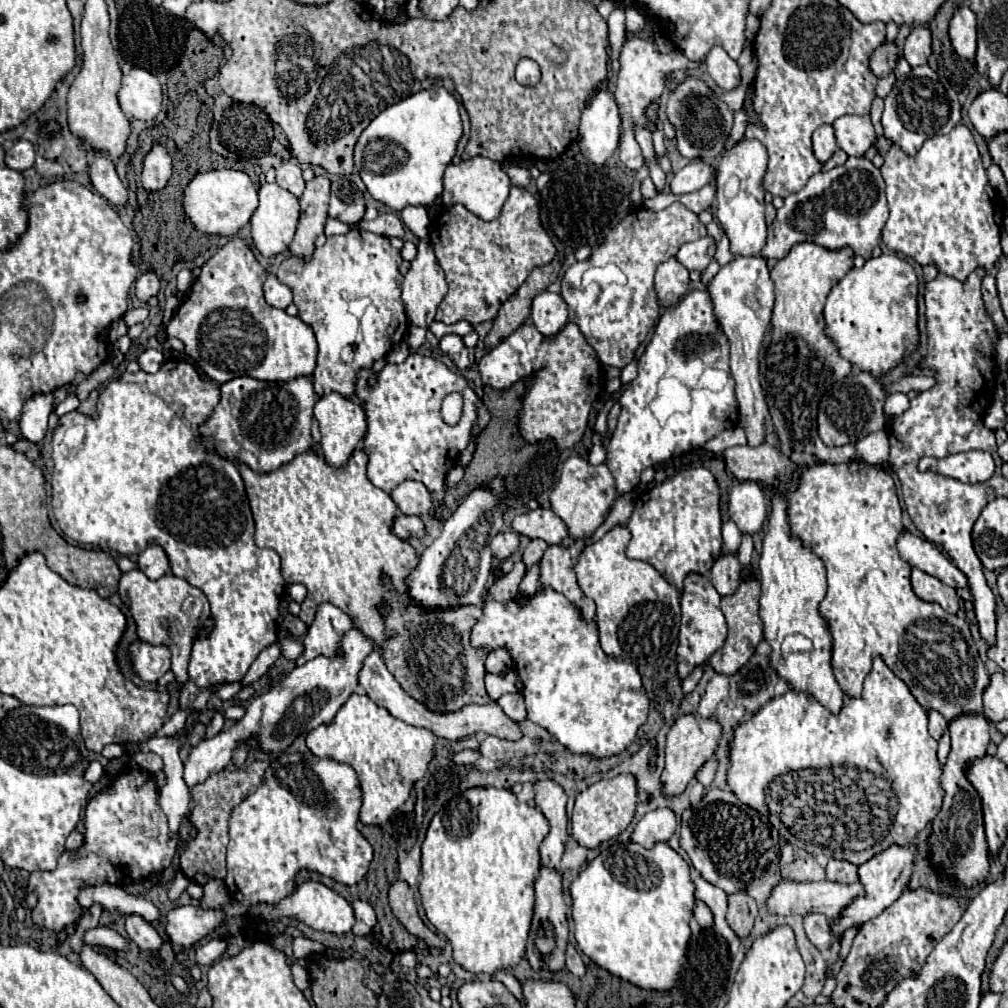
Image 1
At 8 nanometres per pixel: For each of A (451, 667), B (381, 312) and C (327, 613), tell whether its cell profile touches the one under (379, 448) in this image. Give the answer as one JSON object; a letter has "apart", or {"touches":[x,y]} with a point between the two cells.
{"A":{"touches":[366,473]},"B":{"touches":[356,375]},"C":"apart"}

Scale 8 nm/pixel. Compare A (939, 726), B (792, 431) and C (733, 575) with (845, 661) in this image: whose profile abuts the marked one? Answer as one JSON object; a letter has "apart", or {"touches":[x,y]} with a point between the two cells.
{"A":{"touches":[939,713]},"B":{"touches":[828,463]},"C":"apart"}

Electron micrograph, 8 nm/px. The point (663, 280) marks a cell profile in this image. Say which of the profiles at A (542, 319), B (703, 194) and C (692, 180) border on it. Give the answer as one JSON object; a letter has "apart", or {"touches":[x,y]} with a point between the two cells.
{"A":"apart","B":"apart","C":"apart"}

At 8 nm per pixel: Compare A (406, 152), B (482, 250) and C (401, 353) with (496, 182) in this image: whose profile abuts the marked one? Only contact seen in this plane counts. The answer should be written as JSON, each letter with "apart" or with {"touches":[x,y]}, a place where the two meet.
{"A":{"touches":[443,178]},"B":{"touches":[475,213]},"C":"apart"}

